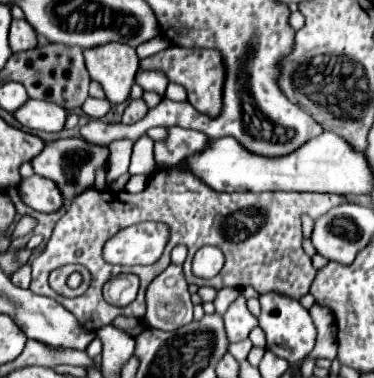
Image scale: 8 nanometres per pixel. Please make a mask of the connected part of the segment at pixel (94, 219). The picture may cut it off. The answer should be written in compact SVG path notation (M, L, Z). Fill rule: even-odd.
M174 169L170 175L164 171L156 171L150 175L146 189L132 195L126 191L84 191L78 195L68 211L60 217L60 221L54 227L52 237L46 241L42 253L32 261L32 283L30 291L36 295L46 295L52 299L60 299L60 303L72 311L80 323L84 323L90 331L100 329L104 325L110 325L118 315L124 317L136 317L144 319L144 293L148 283L164 271L170 263L170 251L184 243L188 247L188 259L183 265L183 271L188 283L196 285L210 285L214 289L222 287L254 287L258 293L270 293L276 291L280 295L302 299L312 285L314 267L312 259L302 249L302 215L324 215L328 209L332 209L346 201L346 197L338 195L326 195L326 193L216 193L208 185L204 185L200 179L196 179L186 169ZM140 221L162 221L170 225L170 241L162 253L162 257L148 267L114 267L108 265L102 259L102 247L104 243L116 235L124 227L130 227ZM204 245L216 245L222 249L226 263L222 271L214 279L200 279L190 271L194 253ZM62 265L84 265L92 273L92 285L88 291L76 299L58 297L50 285L48 275L50 271L62 267ZM120 273L134 273L140 279L140 291L138 299L130 307L112 307L102 297L102 285Z

